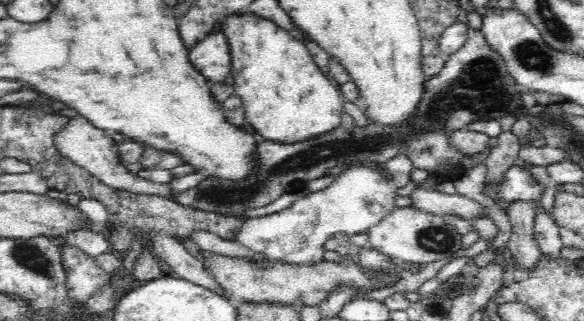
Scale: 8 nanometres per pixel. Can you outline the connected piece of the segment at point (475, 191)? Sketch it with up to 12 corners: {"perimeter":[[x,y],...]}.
{"perimeter":[[480,163],[458,173],[453,183],[458,194],[477,202],[482,213],[498,226],[488,247],[507,247],[512,234],[508,215],[488,196]]}

